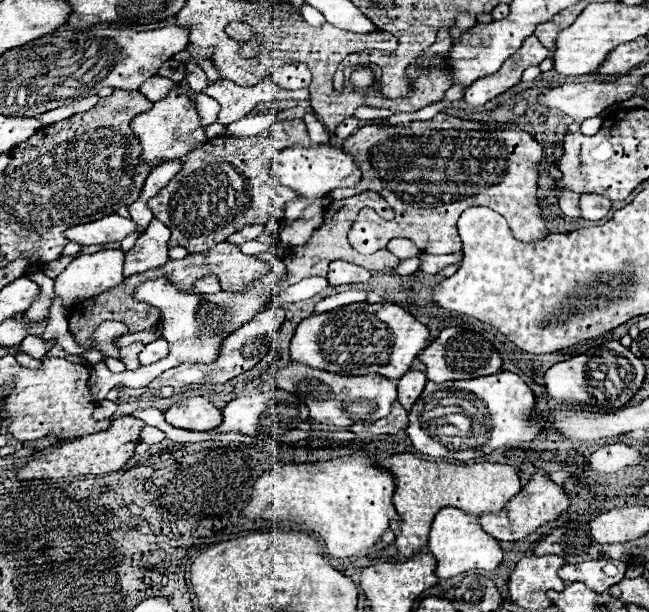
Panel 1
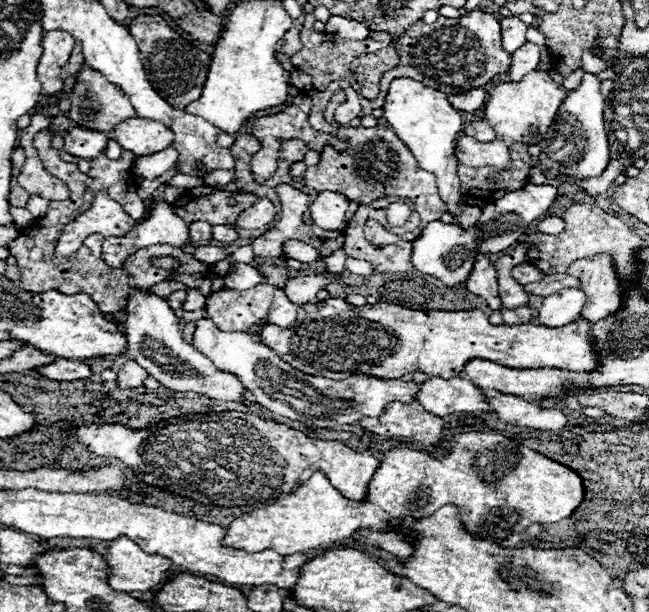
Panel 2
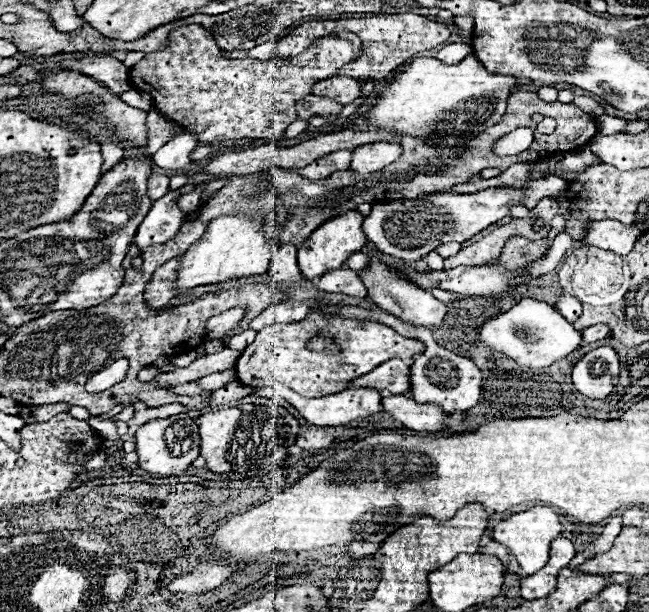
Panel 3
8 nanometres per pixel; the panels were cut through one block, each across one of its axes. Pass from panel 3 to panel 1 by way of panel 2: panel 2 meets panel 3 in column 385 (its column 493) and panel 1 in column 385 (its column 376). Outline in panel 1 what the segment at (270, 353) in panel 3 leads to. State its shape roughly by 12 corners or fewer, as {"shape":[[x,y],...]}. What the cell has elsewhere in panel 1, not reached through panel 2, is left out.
{"shape":[[354,302],[298,324],[290,358],[398,380],[428,328],[396,304]]}

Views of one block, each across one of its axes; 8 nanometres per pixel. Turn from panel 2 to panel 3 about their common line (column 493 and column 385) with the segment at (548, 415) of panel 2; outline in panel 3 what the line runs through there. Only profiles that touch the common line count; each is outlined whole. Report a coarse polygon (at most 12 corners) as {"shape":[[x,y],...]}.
{"shape":[[392,394],[382,406],[410,430],[436,436],[448,414],[438,404],[416,404]]}

